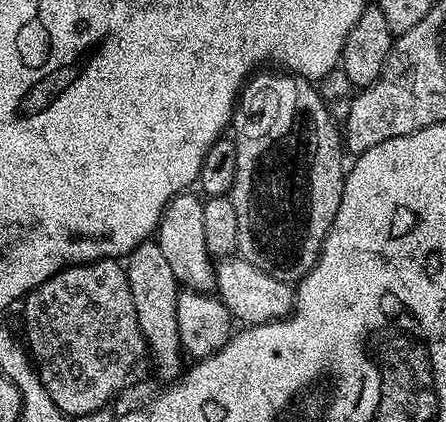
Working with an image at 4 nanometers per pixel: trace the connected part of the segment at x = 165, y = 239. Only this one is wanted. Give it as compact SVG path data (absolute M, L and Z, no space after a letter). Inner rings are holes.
M181 193L168 202L168 207L160 219L160 225L154 232L155 242L159 243L174 277L185 288L192 291L211 292L216 285L216 269L213 256L206 245L206 225L202 209L204 199L199 194Z

